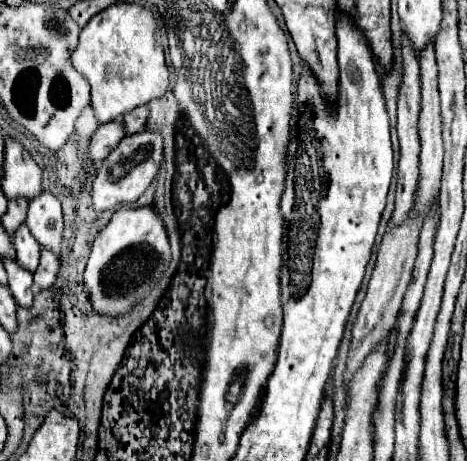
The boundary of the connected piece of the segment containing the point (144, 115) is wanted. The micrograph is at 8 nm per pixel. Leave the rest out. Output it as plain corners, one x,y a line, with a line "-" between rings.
140,105
128,113
124,113
124,125
126,125
126,133
138,133
138,131
144,131
146,127
146,121
148,121
148,115
150,115
150,109
148,105

